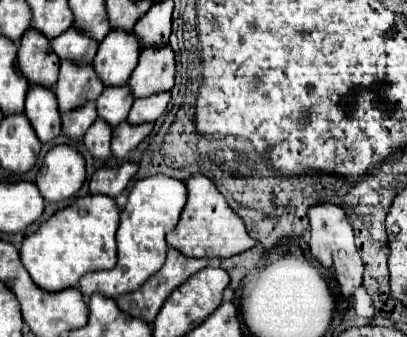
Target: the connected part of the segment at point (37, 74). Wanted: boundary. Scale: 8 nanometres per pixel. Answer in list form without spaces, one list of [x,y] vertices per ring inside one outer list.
[[[33,29],[25,31],[25,37],[19,43],[17,63],[19,63],[19,71],[27,77],[31,85],[53,89],[53,85],[57,83],[59,59],[51,51],[49,41]]]

